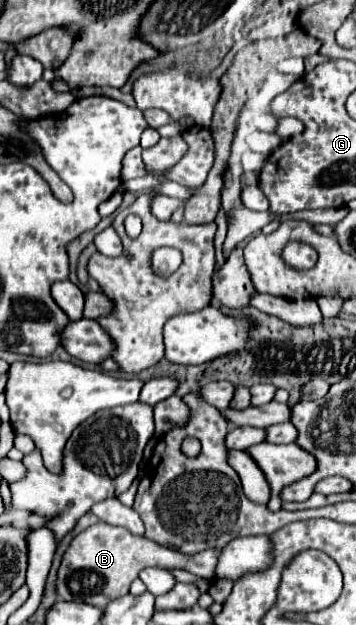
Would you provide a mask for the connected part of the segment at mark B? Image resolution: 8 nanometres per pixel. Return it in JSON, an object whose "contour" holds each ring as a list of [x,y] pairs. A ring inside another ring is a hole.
{"contour":[[[97,522],[77,534],[67,548],[61,568],[57,572],[57,594],[63,600],[85,602],[91,606],[105,608],[111,600],[129,594],[131,582],[143,568],[165,568],[165,570],[187,570],[201,578],[213,578],[213,566],[217,566],[217,550],[203,550],[199,554],[181,554],[169,546],[161,546],[145,536],[135,536],[125,528]]]}

